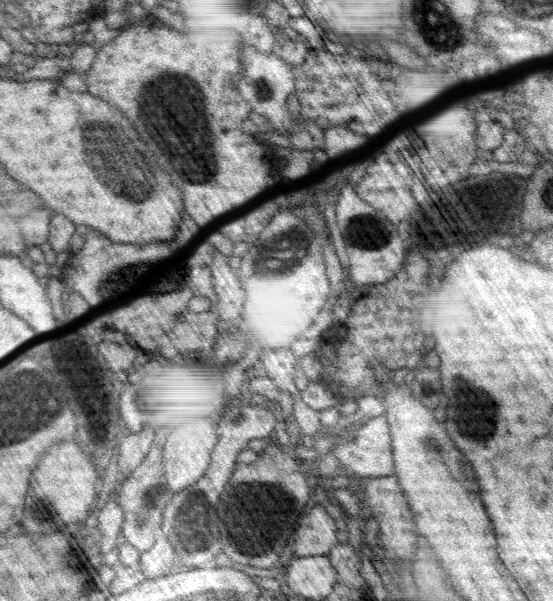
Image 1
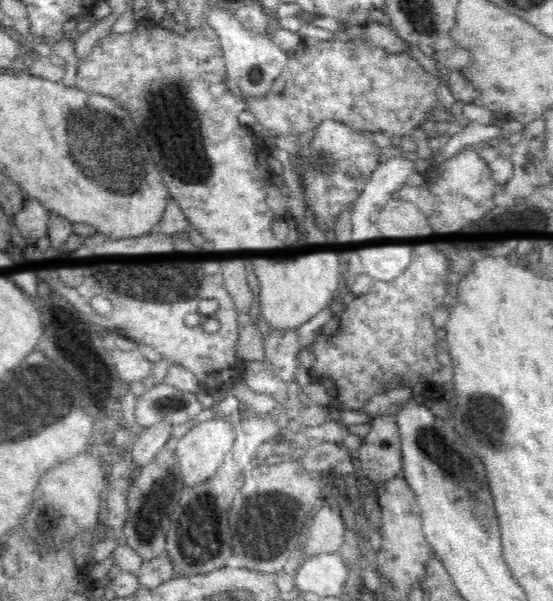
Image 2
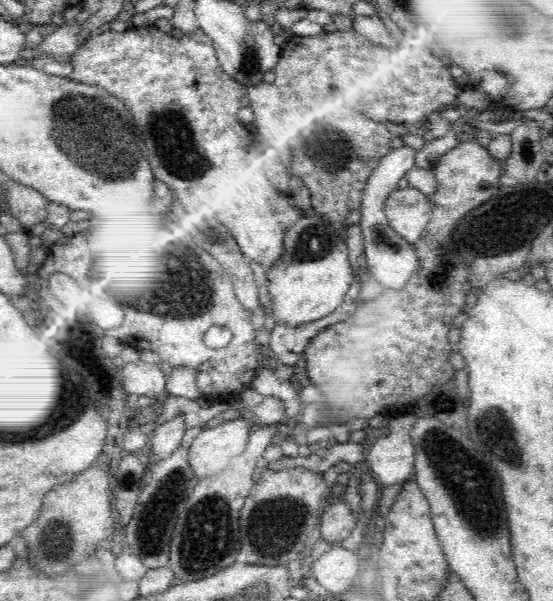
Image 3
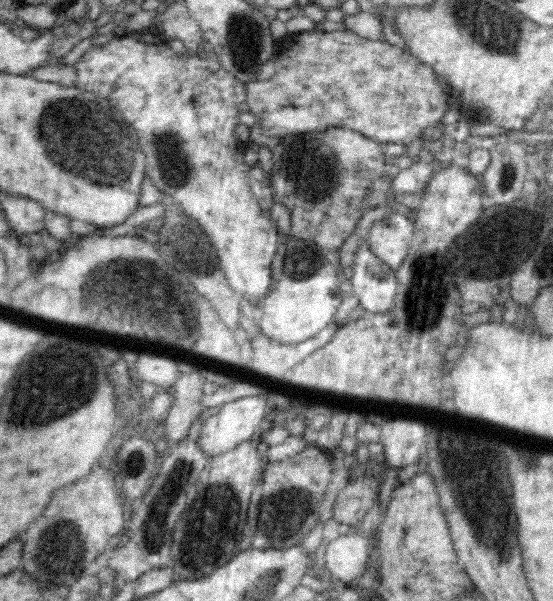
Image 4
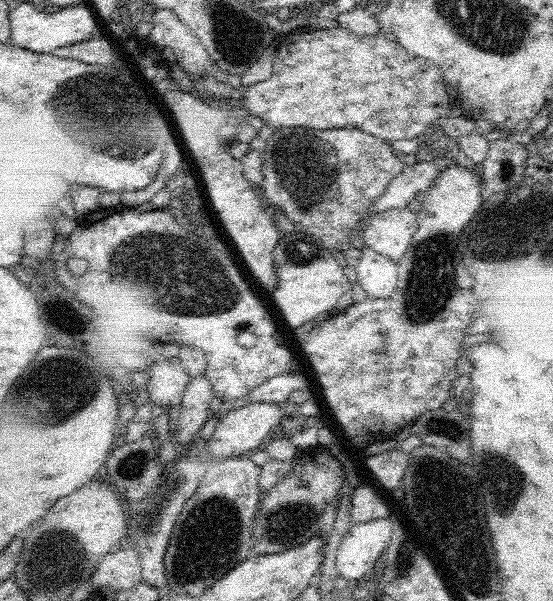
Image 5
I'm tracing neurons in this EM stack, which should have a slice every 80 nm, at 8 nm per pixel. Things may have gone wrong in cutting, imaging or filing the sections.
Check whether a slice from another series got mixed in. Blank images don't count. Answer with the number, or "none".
none

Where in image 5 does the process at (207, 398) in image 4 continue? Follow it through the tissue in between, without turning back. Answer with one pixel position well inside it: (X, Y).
(276, 390)

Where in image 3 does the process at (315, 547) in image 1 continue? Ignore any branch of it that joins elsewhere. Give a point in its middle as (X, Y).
(337, 523)

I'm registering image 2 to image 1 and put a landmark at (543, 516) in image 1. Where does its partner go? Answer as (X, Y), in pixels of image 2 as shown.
(545, 513)

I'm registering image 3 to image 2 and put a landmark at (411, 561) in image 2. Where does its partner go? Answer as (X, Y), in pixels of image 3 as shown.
(416, 561)

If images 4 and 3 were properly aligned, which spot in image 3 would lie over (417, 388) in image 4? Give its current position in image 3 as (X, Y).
(436, 356)

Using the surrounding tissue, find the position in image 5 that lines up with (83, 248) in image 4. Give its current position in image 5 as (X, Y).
(106, 222)

